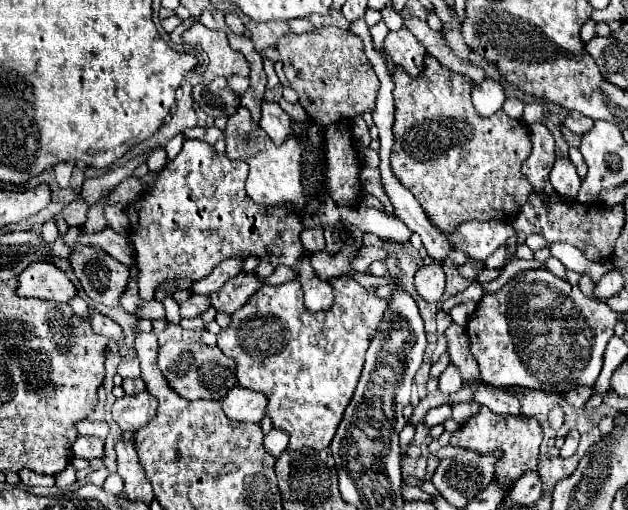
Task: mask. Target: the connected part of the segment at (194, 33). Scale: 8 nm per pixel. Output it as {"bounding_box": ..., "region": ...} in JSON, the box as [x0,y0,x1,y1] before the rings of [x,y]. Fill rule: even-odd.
{"bounding_box":[183,22,249,80],"region":[[[195,22],[189,30],[183,32],[183,40],[201,46],[201,50],[209,56],[209,64],[203,74],[205,80],[213,80],[217,76],[229,78],[233,74],[249,76],[249,62],[241,52],[231,50],[225,32],[209,30],[201,22]]]}

